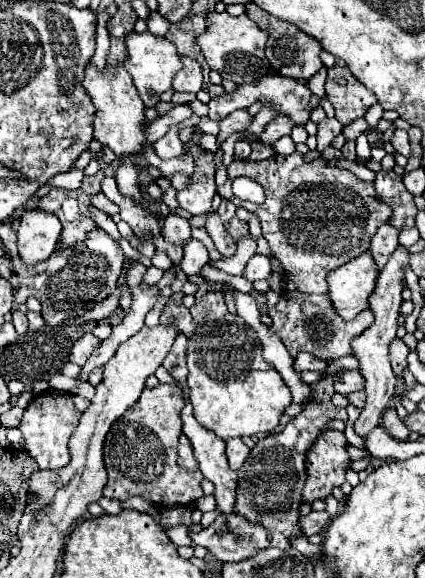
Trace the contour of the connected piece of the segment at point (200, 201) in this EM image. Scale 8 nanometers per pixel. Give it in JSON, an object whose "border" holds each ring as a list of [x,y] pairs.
{"border":[[[207,152],[195,158],[195,174],[191,176],[193,184],[177,192],[179,206],[189,214],[207,214],[211,210],[215,188],[215,154]]]}

